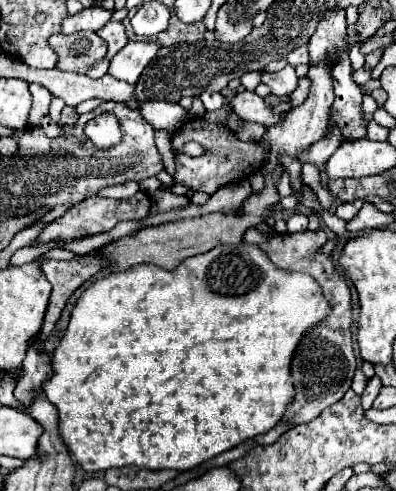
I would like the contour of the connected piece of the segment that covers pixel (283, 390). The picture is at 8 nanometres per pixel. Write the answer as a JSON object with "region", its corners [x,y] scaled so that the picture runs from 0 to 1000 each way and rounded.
{"region":[[[609,493],[609,497],[593,497],[593,501],[548,501],[548,505],[538,505],[533,513],[482,521],[482,525],[472,525],[462,538],[452,538],[442,550],[407,550],[402,542],[386,542],[386,538],[351,538],[351,542],[336,542],[336,546],[326,546],[326,550],[316,550],[316,554],[275,558],[270,566],[240,570],[240,574],[205,599],[205,607],[194,611],[194,619],[189,619],[189,627],[184,627],[184,635],[179,635],[174,664],[169,664],[169,672],[164,672],[164,680],[159,680],[159,688],[154,688],[154,697],[149,697],[139,721],[134,721],[134,754],[139,754],[139,762],[109,782],[114,807],[139,823],[139,831],[144,831],[144,839],[149,839],[149,888],[159,888],[159,900],[164,900],[169,916],[189,929],[194,945],[199,945],[205,957],[215,957],[215,961],[250,961],[250,957],[311,953],[311,949],[346,949],[346,953],[371,953],[371,957],[432,953],[432,957],[452,957],[452,961],[457,961],[457,957],[482,957],[482,953],[513,945],[518,937],[528,937],[528,933],[538,933],[538,929],[548,929],[548,925],[558,925],[558,921],[573,921],[573,916],[583,916],[588,908],[598,908],[598,904],[609,904],[609,900],[619,900],[619,896],[629,896],[629,892],[639,892],[639,888],[649,888],[649,884],[679,880],[679,876],[705,859],[705,851],[710,851],[715,839],[720,839],[725,819],[730,819],[735,807],[740,807],[740,798],[735,798],[740,786],[735,786],[735,766],[730,766],[730,737],[735,737],[735,725],[740,725],[740,717],[745,717],[745,705],[750,705],[750,697],[760,692],[765,676],[775,676],[785,664],[795,664],[801,656],[811,656],[811,652],[831,640],[831,631],[836,631],[836,623],[826,619],[826,611],[821,611],[821,603],[816,603],[806,578],[795,574],[795,566],[785,566],[780,558],[730,558],[730,554],[715,554],[715,550],[694,546],[694,542],[684,538],[684,530],[679,530],[649,501],[629,501],[629,497],[614,497],[614,493]]]}

